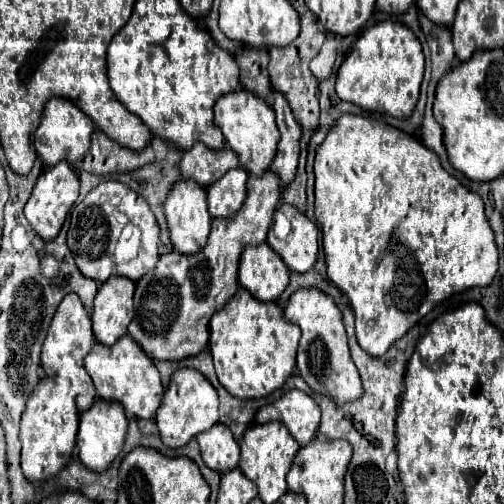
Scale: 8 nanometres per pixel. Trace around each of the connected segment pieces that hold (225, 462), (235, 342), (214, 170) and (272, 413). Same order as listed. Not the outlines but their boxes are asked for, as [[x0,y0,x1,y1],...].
[[197,424,239,472],[209,288,301,400],[179,142,239,188],[255,390,321,446]]

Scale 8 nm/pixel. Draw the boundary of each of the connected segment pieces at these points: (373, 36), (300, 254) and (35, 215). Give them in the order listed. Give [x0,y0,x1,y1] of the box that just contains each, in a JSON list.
[[337,20,425,118],[269,204,319,272],[25,162,79,240]]

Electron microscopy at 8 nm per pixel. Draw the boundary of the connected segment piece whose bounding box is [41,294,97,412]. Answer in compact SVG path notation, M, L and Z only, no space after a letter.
M67 294L63 298L63 302L59 304L59 308L57 308L53 320L51 320L51 326L47 330L47 338L45 338L43 348L41 348L41 366L43 366L47 376L65 374L67 378L75 380L79 412L89 410L91 404L97 398L95 386L93 386L93 382L91 382L91 378L89 378L89 374L87 374L87 370L83 366L83 360L89 354L93 344L95 344L95 336L93 336L93 330L91 330L91 316L83 308L77 294Z

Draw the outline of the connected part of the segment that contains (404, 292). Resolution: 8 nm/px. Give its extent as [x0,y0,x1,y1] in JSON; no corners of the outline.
[315,114,497,356]

